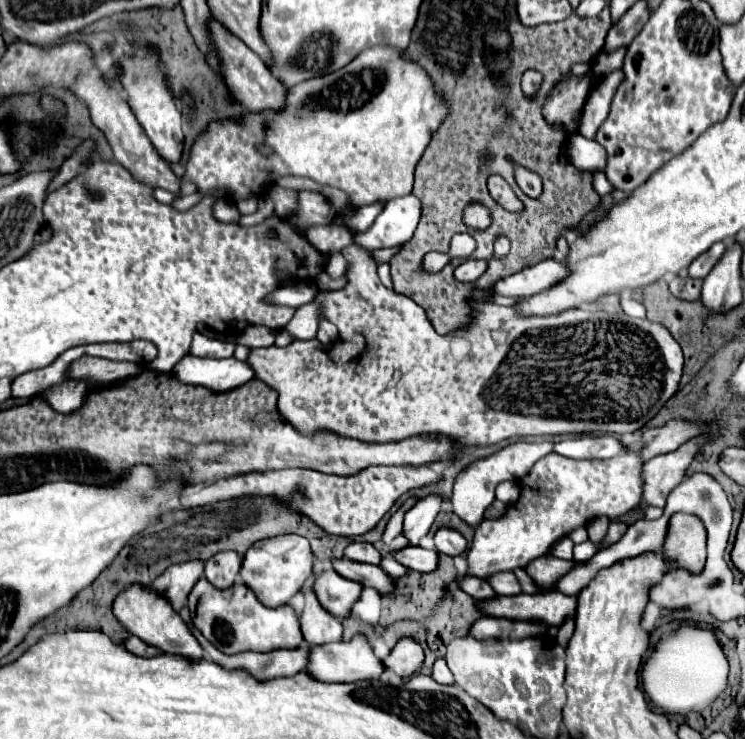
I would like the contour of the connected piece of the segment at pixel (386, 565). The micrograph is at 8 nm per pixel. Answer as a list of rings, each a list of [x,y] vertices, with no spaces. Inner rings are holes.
[[[391,557],[391,559],[383,559],[379,565],[381,565],[391,577],[397,577],[397,579],[399,579],[399,575],[407,575],[407,571],[409,571],[409,569],[403,567],[401,563],[397,563],[393,557]]]

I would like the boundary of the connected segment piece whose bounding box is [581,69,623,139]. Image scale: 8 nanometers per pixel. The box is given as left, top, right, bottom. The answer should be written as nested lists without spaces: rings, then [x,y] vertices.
[[[621,69],[611,71],[607,75],[601,75],[595,81],[595,87],[589,93],[589,97],[585,101],[585,109],[583,109],[583,133],[581,133],[583,137],[595,139],[595,131],[607,119],[611,99],[613,99],[621,81],[623,81],[623,71]]]

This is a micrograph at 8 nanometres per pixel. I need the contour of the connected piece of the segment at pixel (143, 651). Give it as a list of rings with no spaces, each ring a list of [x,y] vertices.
[[[129,635],[125,641],[123,641],[123,647],[127,651],[131,651],[133,655],[139,655],[139,657],[155,657],[159,655],[159,651],[155,647],[149,647],[147,643],[143,643],[139,637],[135,635]]]

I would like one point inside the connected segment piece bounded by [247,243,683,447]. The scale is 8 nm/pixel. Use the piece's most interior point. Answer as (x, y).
(389, 375)

